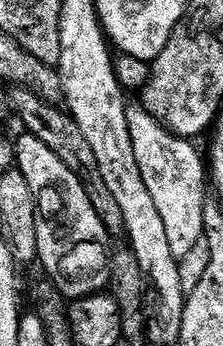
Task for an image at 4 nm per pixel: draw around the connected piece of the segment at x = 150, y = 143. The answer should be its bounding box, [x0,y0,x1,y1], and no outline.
[127,104,207,209]

